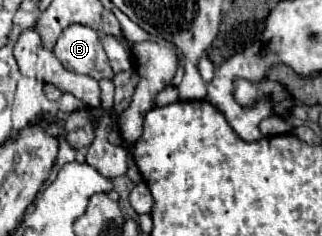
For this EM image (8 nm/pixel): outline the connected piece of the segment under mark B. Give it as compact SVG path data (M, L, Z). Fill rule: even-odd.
M66 26L54 46L54 54L70 72L86 74L96 80L114 76L98 32L88 26Z

